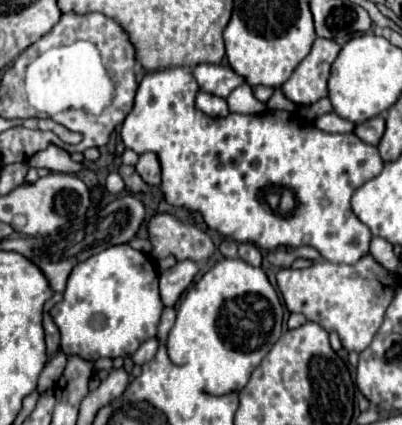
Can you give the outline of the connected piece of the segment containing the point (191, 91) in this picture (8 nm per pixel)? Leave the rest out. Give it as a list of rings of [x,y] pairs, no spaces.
[[[184,67],[146,73],[138,83],[132,111],[122,123],[122,141],[136,153],[154,151],[162,161],[162,191],[170,205],[200,211],[206,225],[238,243],[252,243],[260,249],[276,247],[314,247],[326,261],[354,263],[368,253],[370,229],[356,217],[350,207],[352,193],[376,177],[384,161],[376,147],[366,145],[354,133],[326,133],[314,129],[298,113],[266,109],[258,115],[208,117],[196,111],[194,97],[198,85]]]

